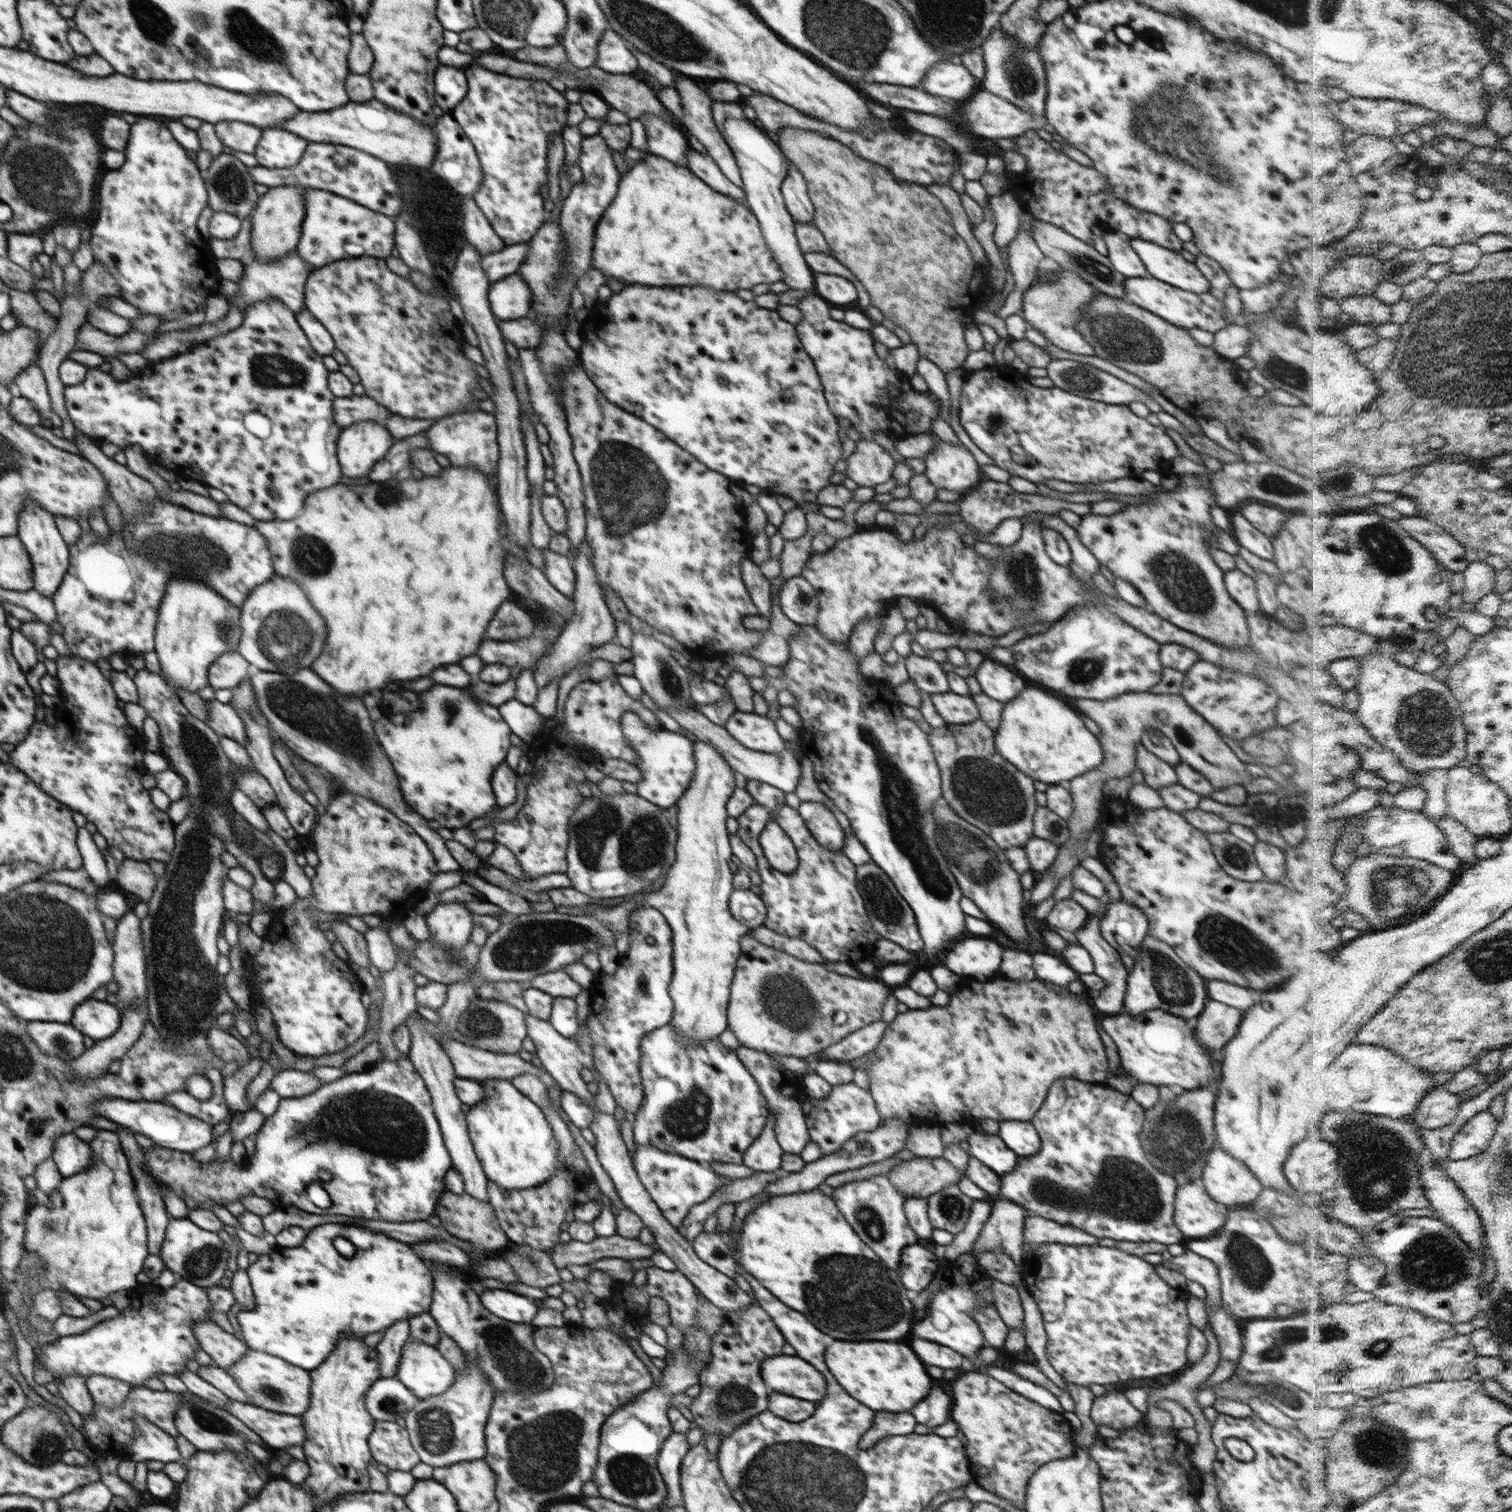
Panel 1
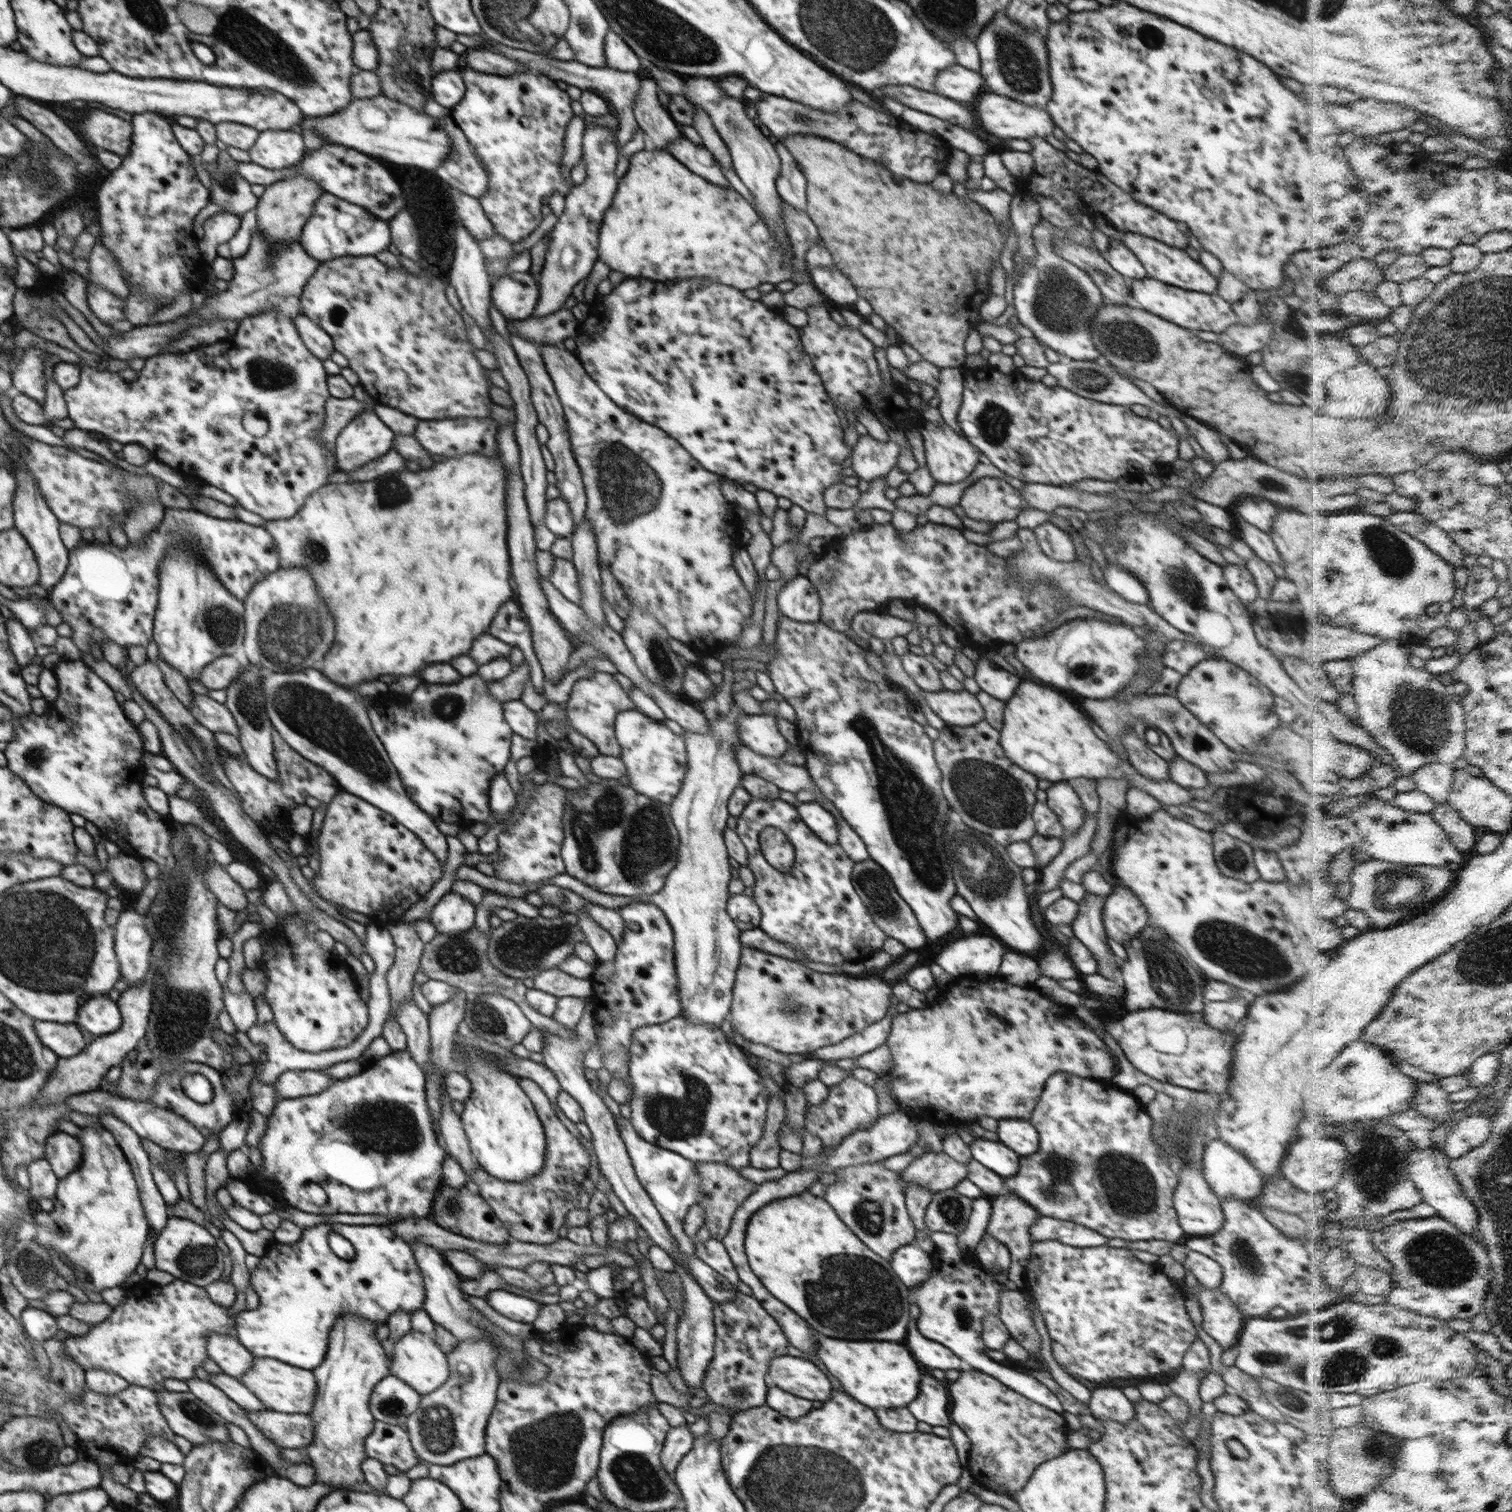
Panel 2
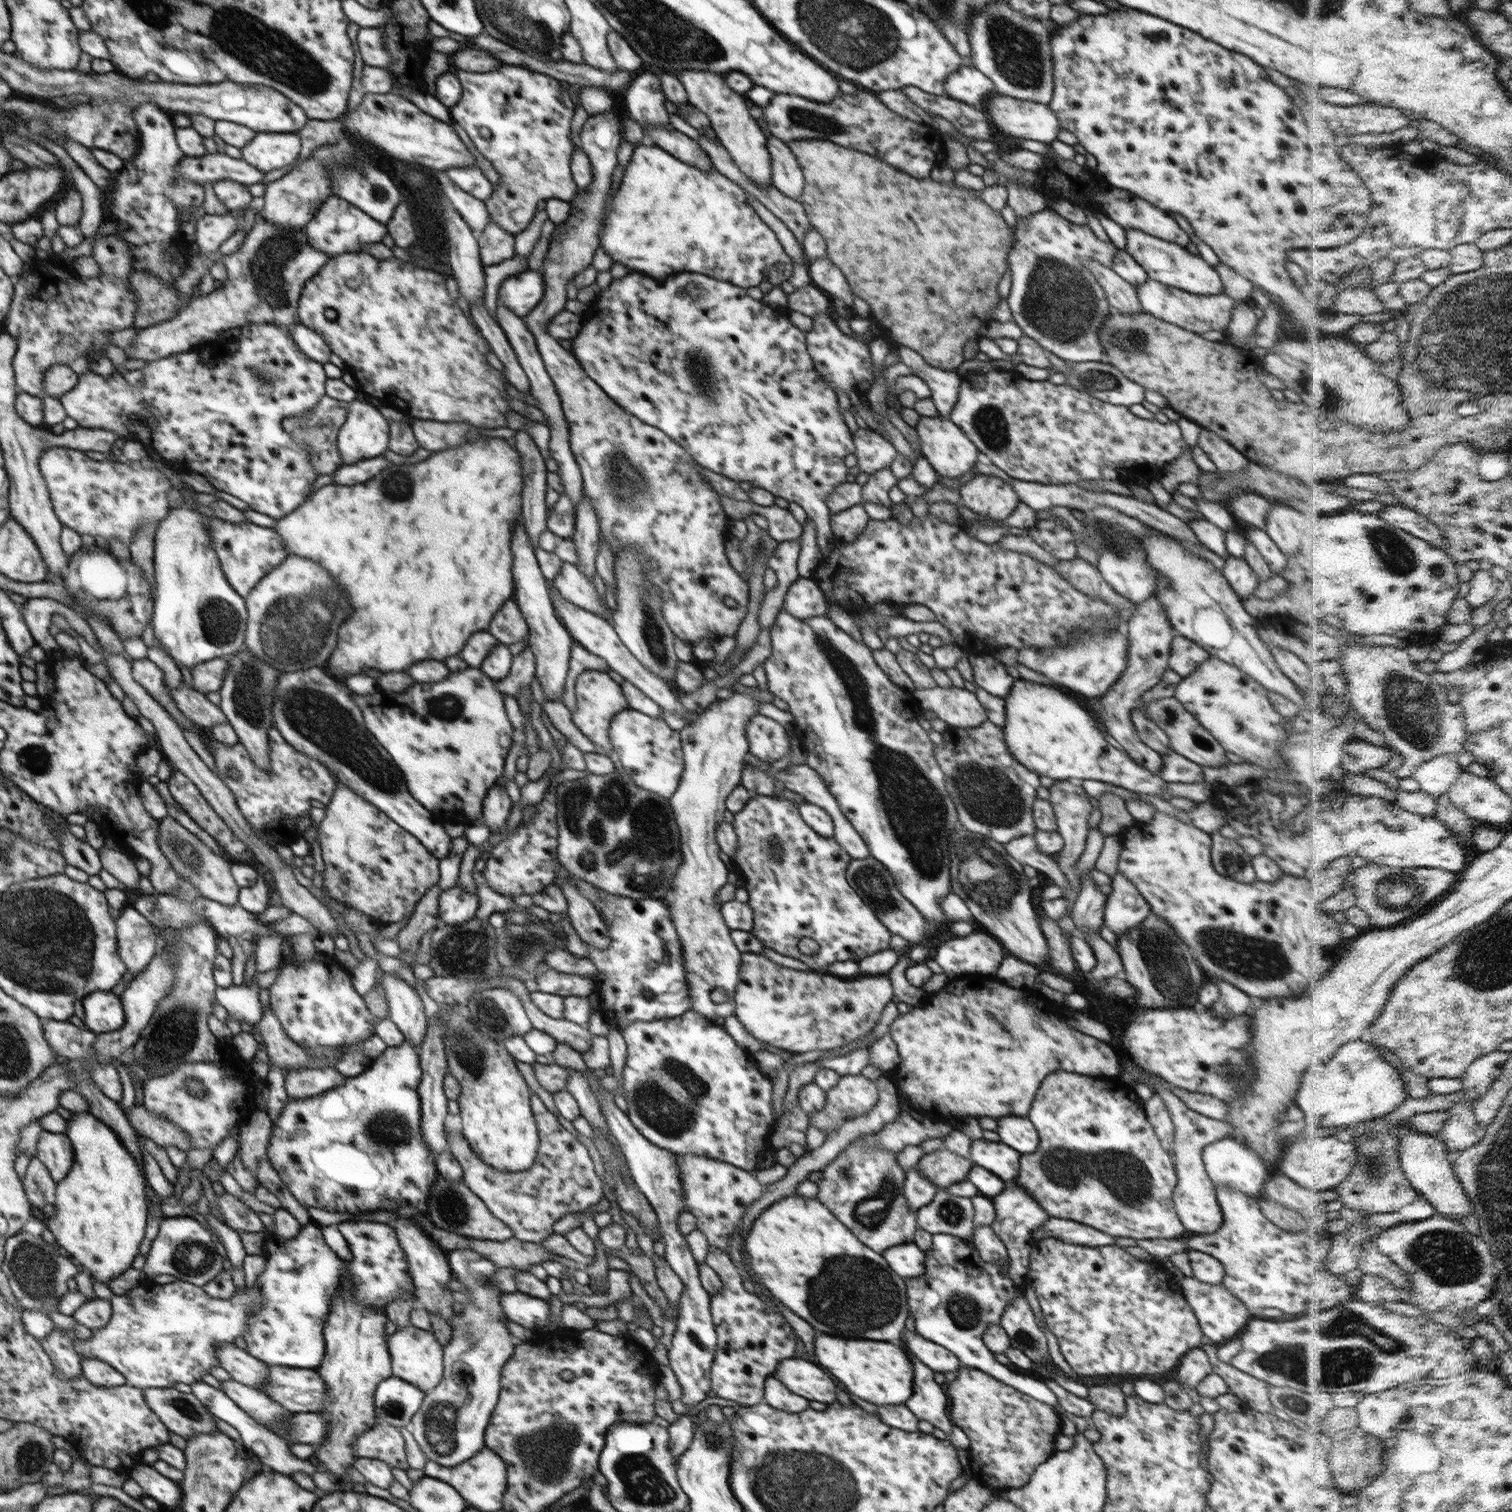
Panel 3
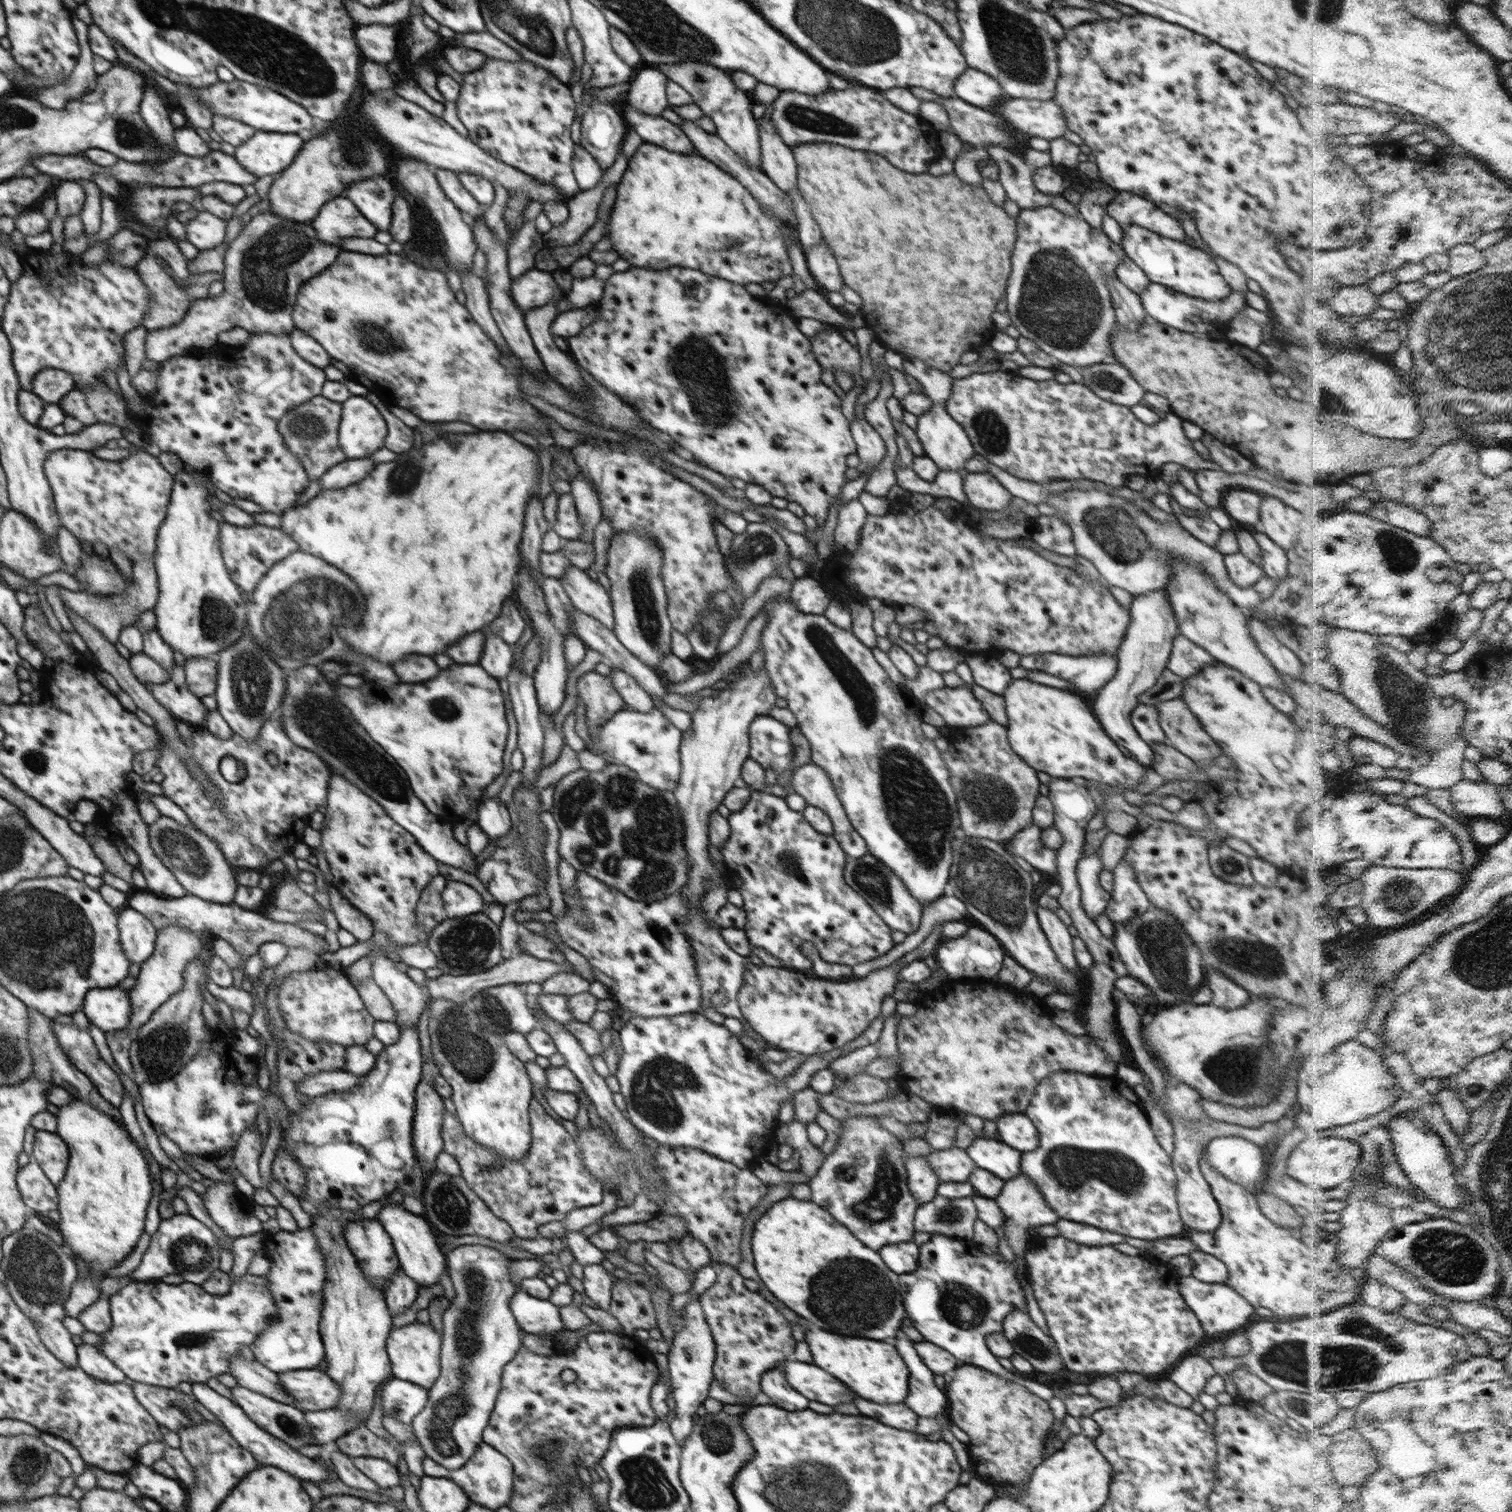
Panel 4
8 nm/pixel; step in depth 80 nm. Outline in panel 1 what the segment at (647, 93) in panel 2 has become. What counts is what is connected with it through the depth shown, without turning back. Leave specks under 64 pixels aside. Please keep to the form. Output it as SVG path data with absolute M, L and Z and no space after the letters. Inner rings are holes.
M645 112L640 118L647 134L647 152L689 168L687 133L657 114Z

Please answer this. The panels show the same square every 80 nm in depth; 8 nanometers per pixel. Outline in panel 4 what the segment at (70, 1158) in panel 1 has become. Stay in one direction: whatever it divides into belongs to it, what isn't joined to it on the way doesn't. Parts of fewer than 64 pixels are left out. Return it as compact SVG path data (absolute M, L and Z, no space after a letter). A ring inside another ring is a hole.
M37 1130L33 1143L33 1154L40 1168L54 1186L67 1175L71 1151L67 1142L58 1133Z

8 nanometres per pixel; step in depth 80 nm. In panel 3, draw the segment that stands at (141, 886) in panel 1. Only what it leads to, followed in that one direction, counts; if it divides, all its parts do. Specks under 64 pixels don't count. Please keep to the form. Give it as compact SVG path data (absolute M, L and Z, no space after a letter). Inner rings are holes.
M104 845L98 852L104 870L128 889L139 888L141 874L136 869L135 858L130 858L125 849L114 850Z

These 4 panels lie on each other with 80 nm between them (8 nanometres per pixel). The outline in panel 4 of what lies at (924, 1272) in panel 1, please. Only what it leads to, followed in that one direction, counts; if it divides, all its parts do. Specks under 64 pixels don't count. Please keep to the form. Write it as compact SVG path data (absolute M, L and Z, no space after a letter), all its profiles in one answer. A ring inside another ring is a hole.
M914 1240L883 1246L878 1252L887 1267L897 1275L914 1272L919 1265L919 1245Z

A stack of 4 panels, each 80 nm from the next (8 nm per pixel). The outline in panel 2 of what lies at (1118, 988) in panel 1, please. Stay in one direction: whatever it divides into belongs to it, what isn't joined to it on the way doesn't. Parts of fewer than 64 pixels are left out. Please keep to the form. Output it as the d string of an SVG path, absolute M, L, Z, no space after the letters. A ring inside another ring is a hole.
M1086 892L1082 903L1078 903L1078 915L1071 926L1075 937L1094 955L1097 972L1104 978L1121 982L1121 961L1114 956L1106 941L1102 919L1104 901L1105 898Z

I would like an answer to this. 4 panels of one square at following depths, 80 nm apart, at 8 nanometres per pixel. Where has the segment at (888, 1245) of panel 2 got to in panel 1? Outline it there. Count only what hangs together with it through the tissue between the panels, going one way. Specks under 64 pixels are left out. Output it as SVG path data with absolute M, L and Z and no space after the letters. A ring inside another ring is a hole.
M875 1175L844 1183L834 1189L831 1197L862 1242L865 1242L888 1268L898 1272L903 1248L916 1243L919 1237L905 1215L903 1206L906 1197L897 1191L887 1175Z

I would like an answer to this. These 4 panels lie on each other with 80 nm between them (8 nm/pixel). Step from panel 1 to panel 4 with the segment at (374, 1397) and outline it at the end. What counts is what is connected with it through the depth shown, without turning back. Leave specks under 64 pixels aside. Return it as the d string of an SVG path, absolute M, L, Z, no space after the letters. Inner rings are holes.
M395 1377L384 1384L380 1392L384 1415L395 1416L406 1426L410 1426L413 1418L424 1410L428 1396L428 1389Z

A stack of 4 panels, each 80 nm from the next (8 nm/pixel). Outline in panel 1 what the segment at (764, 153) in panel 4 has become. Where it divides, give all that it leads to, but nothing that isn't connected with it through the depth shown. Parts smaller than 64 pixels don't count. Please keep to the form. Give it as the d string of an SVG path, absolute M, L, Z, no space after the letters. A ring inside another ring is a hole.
M789 162L789 171L781 186L781 193L787 212L795 222L811 224L814 218L814 206L807 191L802 173Z

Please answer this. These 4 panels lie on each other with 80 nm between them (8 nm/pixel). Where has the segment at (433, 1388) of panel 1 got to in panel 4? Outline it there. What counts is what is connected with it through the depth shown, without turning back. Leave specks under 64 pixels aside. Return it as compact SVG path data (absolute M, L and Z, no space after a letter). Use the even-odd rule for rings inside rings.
M413 1322L393 1328L386 1341L393 1377L412 1382L424 1389L432 1388L441 1374L441 1342L441 1334L434 1330L430 1324Z

